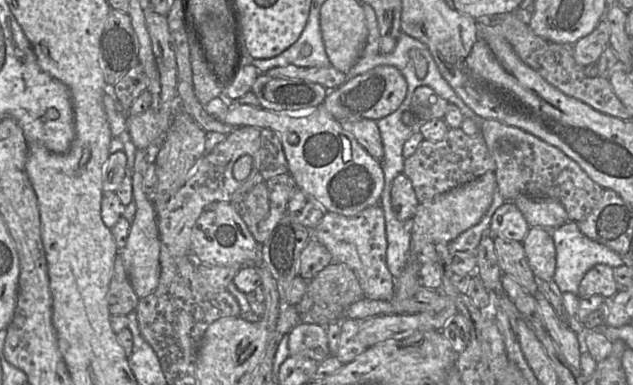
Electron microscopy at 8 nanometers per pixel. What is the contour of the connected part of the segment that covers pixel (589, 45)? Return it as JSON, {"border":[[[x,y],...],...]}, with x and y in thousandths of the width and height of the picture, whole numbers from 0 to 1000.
{"border":[[[951,49],[942,73],[905,117],[907,148],[918,171],[942,164],[954,127],[962,117],[964,70],[957,49]]]}

